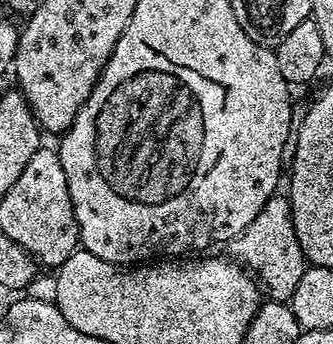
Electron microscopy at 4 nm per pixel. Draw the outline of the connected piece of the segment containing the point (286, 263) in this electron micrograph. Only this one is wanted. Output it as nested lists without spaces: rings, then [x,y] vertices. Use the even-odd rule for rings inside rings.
[[[275,194],[257,213],[257,217],[234,240],[233,248],[239,256],[238,262],[252,272],[264,288],[271,290],[270,298],[275,301],[290,300],[297,281],[301,281],[305,270],[303,250],[297,241],[297,233],[291,220],[291,200],[282,194]],[[267,286],[267,287],[266,287]]]

